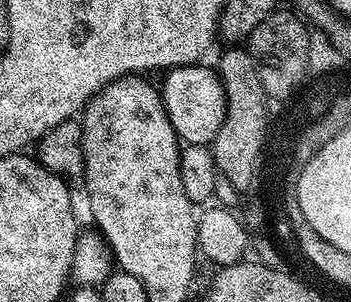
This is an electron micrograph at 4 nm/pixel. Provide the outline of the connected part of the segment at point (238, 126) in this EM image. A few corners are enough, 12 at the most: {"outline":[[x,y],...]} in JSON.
{"outline":[[244,47],[215,64],[225,118],[212,143],[217,172],[233,185],[254,176],[261,89]]}

